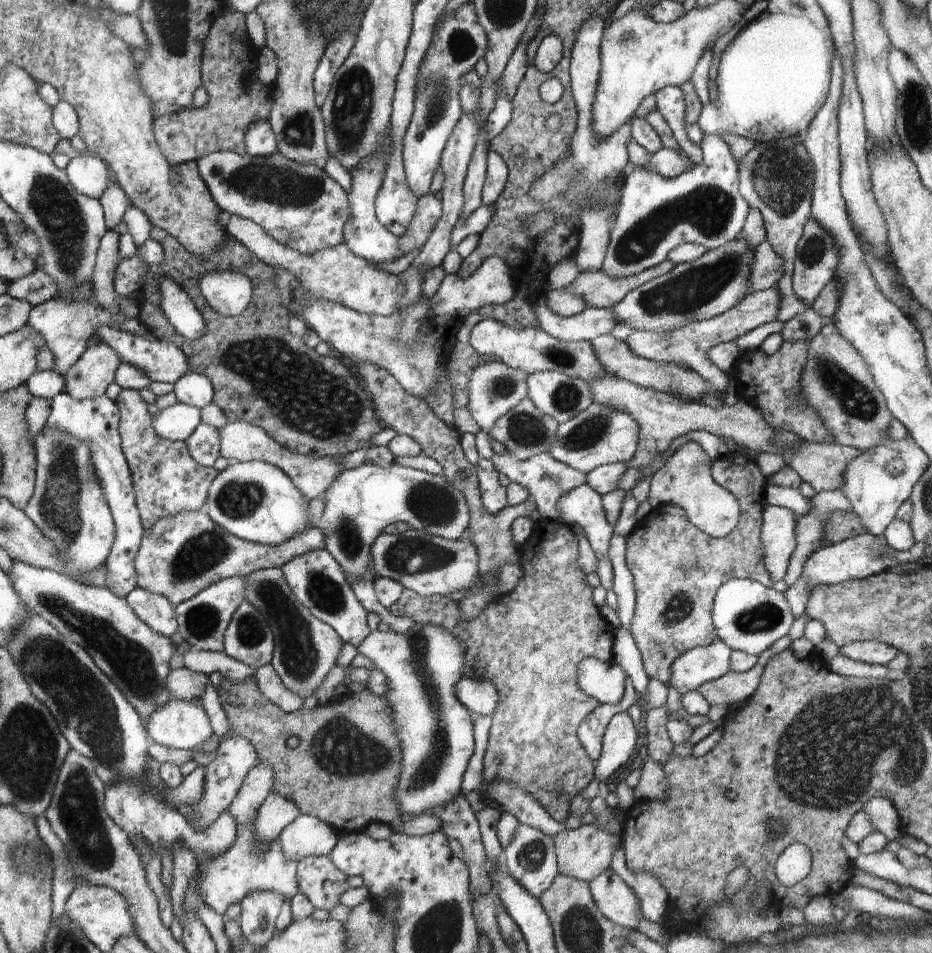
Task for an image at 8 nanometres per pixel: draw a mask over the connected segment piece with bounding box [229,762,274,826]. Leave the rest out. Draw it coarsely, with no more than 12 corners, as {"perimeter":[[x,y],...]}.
{"perimeter":[[270,762],[246,774],[229,812],[236,826],[250,824],[274,786]]}

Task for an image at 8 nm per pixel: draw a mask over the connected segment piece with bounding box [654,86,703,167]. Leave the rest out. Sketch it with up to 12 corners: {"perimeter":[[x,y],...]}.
{"perimeter":[[666,86],[656,98],[658,112],[679,148],[700,166],[700,147],[686,134],[682,88]]}

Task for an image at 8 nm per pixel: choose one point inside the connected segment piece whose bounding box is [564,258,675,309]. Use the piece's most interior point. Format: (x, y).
(598, 291)

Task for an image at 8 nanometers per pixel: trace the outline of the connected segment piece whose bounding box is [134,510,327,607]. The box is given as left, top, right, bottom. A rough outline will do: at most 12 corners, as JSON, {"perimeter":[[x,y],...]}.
{"perimeter":[[203,510],[143,530],[138,587],[176,607],[219,580],[327,550],[321,527],[266,546]]}

